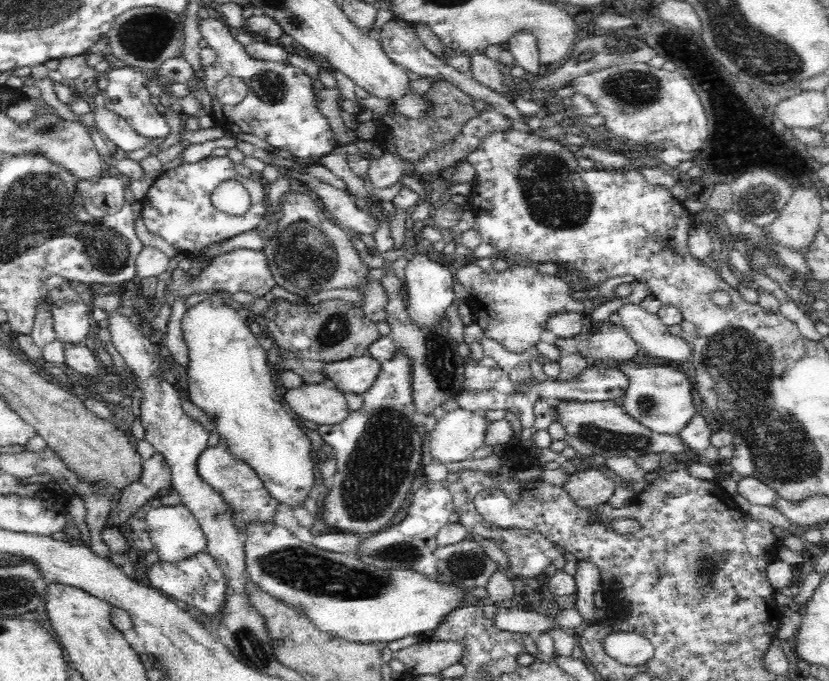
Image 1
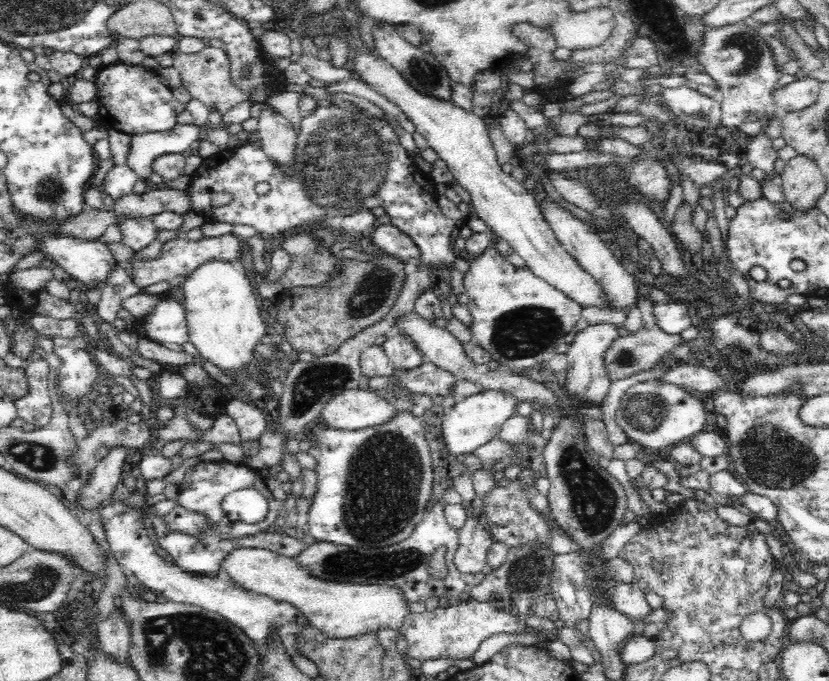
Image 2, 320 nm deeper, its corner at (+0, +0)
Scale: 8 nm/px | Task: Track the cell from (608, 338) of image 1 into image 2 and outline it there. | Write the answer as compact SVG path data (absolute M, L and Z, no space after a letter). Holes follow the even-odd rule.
M640 297L638 308L641 313L643 327L628 334L628 336L618 336L610 344L608 350L604 352L604 366L610 379L622 380L622 378L628 378L641 373L643 370L648 370L657 364L661 356L664 356L667 352L672 352L674 346L680 345L682 342L691 344L683 340L680 334L666 334L666 332L660 330L654 316L654 306L655 304L649 298Z

